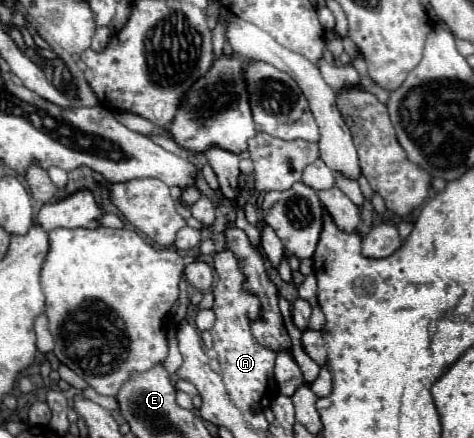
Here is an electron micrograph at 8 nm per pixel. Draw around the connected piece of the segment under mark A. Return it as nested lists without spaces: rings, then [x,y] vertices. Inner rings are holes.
[[[222,250],[214,254],[214,270],[216,270],[216,286],[214,286],[214,312],[216,312],[216,324],[209,330],[211,334],[211,344],[207,345],[202,340],[204,352],[213,344],[214,350],[218,352],[218,362],[222,368],[222,380],[226,386],[226,392],[232,400],[232,404],[242,412],[260,412],[266,410],[272,400],[278,396],[278,386],[274,380],[274,360],[276,352],[270,348],[260,346],[252,332],[250,332],[250,322],[258,320],[260,316],[260,302],[254,294],[246,292],[242,288],[244,274],[238,268],[238,260],[230,250]]]

